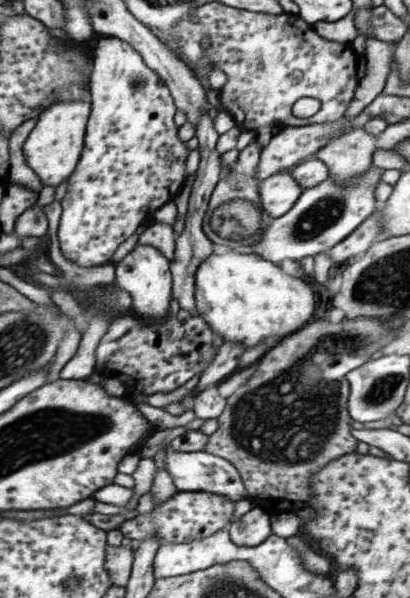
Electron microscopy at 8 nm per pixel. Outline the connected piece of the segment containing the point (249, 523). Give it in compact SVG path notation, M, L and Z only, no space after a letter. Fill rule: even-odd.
M254 506L239 519L229 523L226 529L236 546L255 547L271 535L269 513Z

